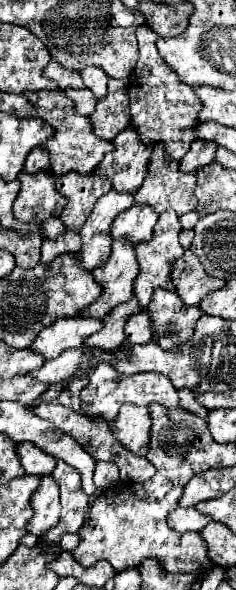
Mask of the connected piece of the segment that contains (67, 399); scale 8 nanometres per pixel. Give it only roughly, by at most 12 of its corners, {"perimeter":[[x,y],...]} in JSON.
{"perimeter":[[87,378],[67,382],[59,394],[59,404],[81,410],[79,392],[87,386]]}

